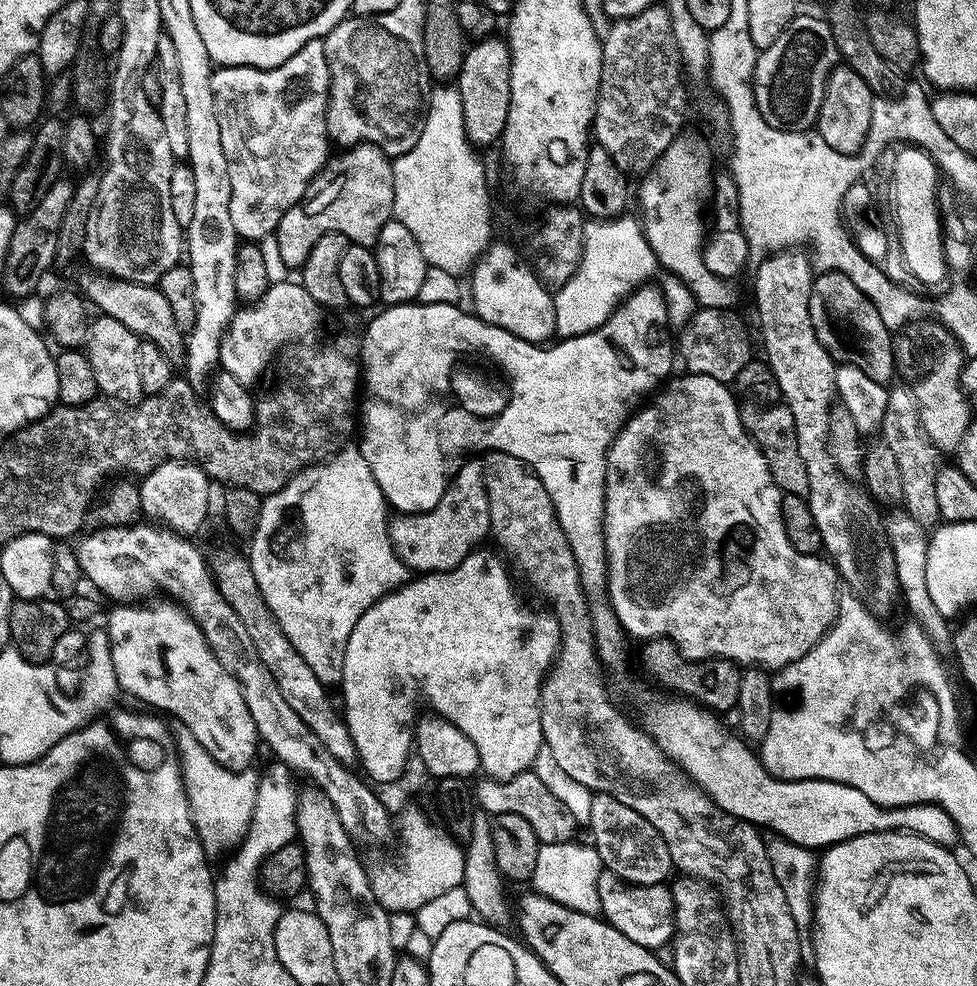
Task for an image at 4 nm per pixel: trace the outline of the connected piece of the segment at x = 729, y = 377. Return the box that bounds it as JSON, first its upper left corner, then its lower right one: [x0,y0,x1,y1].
[678,308,753,382]

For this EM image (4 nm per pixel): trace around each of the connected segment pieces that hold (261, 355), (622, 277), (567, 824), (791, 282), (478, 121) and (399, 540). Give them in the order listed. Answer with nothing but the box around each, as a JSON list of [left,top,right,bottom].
[[219,280,308,385],[554,214,658,338],[474,771,578,844],[756,250,901,618],[458,39,512,149],[388,460,490,573]]

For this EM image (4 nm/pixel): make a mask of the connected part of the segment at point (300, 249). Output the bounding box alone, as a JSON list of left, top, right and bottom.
[274,144,394,270]

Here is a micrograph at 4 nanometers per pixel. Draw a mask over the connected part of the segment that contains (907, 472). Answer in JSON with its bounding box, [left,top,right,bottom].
[878,387,941,530]

